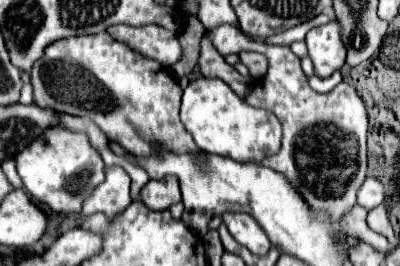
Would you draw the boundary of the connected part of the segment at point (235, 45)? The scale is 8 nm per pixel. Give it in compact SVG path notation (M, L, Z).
M220 24L206 30L206 34L222 56L252 51L268 58L268 74L252 84L244 102L256 108L266 108L280 120L282 146L276 154L256 162L256 166L268 166L284 174L314 214L324 214L328 220L342 222L358 204L358 190L368 176L368 114L362 98L346 82L340 82L328 94L314 92L300 68L300 58L288 46L256 42L242 34L234 24Z

